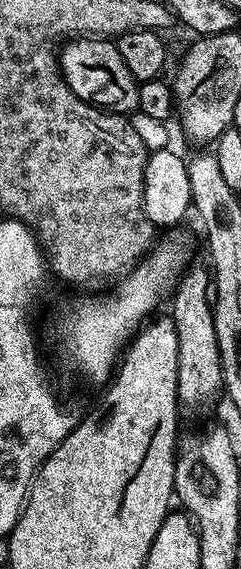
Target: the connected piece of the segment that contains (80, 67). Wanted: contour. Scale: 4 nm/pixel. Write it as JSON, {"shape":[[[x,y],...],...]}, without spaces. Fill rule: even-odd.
{"shape":[[[100,39],[104,41],[72,41],[60,53],[60,65],[58,64],[58,72],[65,85],[68,86],[76,100],[84,102],[85,106],[101,105],[102,108],[108,109],[111,105],[116,105],[116,109],[120,113],[128,113],[137,108],[140,104],[140,90],[136,79],[132,76],[124,66],[124,61],[120,58],[120,52],[115,44],[112,45],[111,40]]]}

